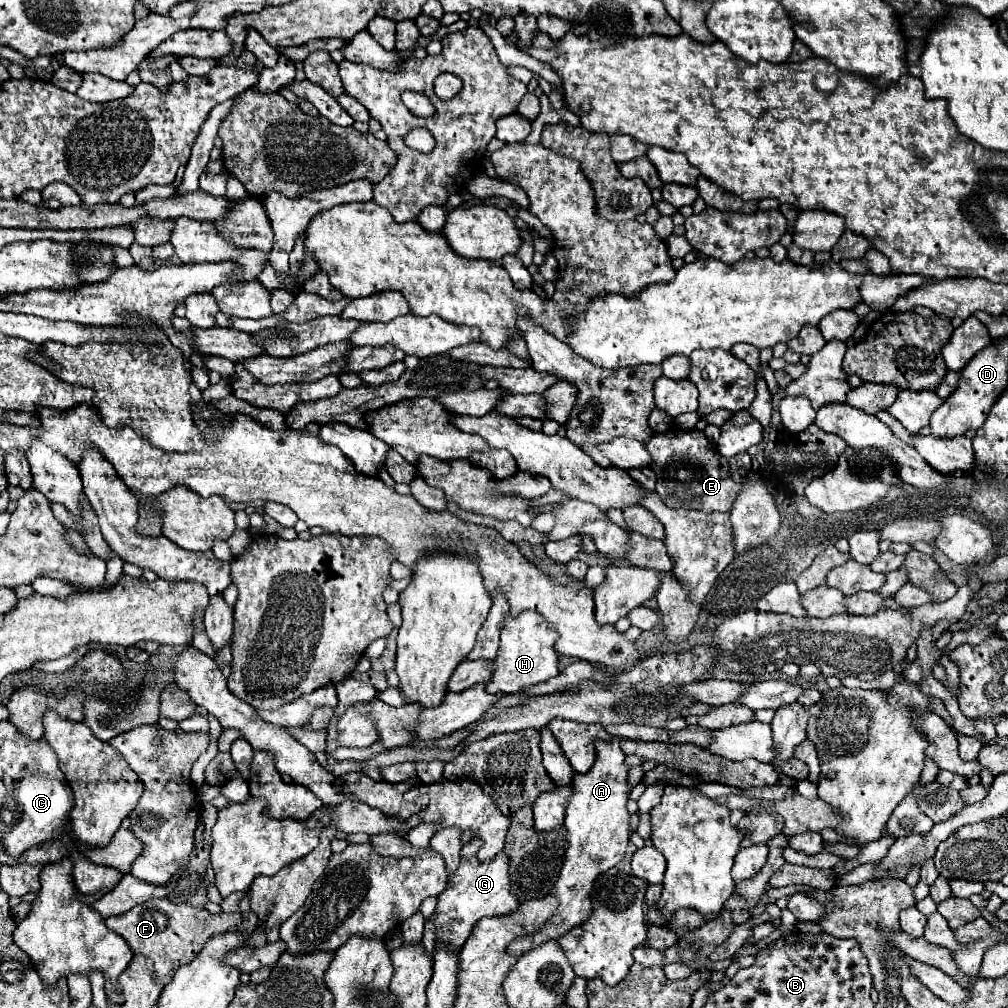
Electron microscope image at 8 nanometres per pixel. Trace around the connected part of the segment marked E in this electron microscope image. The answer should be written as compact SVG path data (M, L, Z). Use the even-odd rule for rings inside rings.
M671 427L673 431L653 435L645 447L655 459L655 467L651 467L657 475L657 493L667 507L679 509L699 509L699 511L731 511L733 501L739 493L741 481L747 477L751 469L751 457L747 452L734 457L719 455L711 441L699 429L681 431Z

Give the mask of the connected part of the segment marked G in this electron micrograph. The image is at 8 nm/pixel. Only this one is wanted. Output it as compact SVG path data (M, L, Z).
M471 839L461 849L461 863L457 871L451 875L447 889L437 895L437 907L433 913L433 925L435 925L435 945L447 947L449 951L459 951L459 947L467 941L471 935L475 923L483 917L505 917L519 909L517 899L509 891L509 865L507 857L499 853L491 863L479 863L477 851L481 843L479 839Z

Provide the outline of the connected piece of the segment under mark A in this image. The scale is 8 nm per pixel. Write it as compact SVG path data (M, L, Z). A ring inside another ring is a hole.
M613 737L611 743L597 741L597 761L587 773L577 773L573 777L573 795L567 803L565 811L565 829L567 829L567 851L563 859L563 867L559 873L557 883L553 885L551 893L559 899L559 907L555 909L553 917L533 935L525 935L515 939L507 953L519 959L523 953L547 943L549 939L559 939L561 935L569 933L573 927L583 925L591 915L591 887L599 873L615 867L627 849L629 843L629 813L627 813L627 771L629 767L623 763L625 755L619 747L621 737Z

